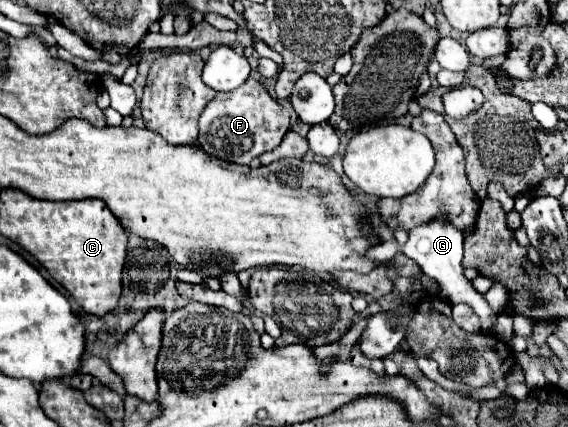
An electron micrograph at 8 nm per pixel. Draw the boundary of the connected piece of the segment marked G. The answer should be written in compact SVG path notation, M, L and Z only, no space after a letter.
M433 218L427 224L423 224L423 226L415 226L409 232L409 240L405 244L400 245L395 239L385 241L367 250L365 256L378 262L388 262L398 252L402 252L405 256L409 256L411 260L415 260L421 266L423 274L427 274L429 278L435 278L441 284L441 292L439 292L441 298L449 300L451 304L467 302L479 314L481 330L483 332L493 332L497 316L489 308L485 298L477 290L473 290L471 282L463 276L463 266L461 266L461 258L463 258L463 232L457 230L447 218Z

